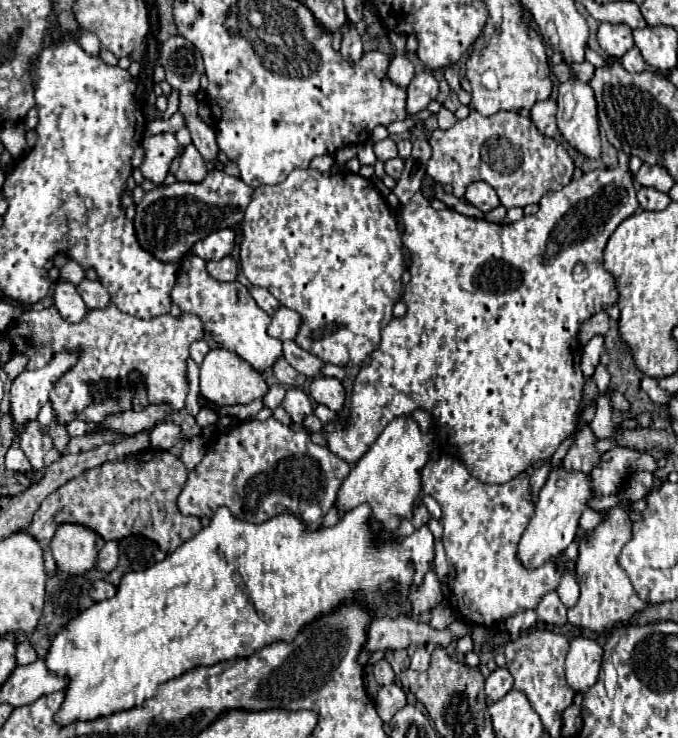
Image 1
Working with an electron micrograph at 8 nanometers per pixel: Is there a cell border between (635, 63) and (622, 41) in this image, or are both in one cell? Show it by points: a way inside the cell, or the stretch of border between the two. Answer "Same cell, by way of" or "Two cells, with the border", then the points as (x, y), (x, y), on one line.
Two cells, with the border (619, 59), (621, 58), (621, 56), (624, 56), (629, 50), (631, 50), (631, 48), (635, 47)

